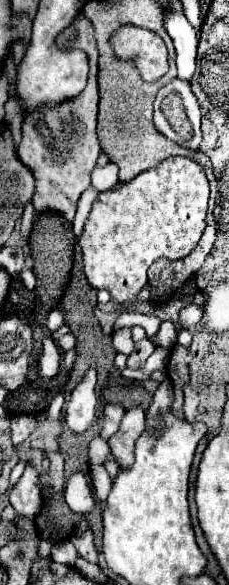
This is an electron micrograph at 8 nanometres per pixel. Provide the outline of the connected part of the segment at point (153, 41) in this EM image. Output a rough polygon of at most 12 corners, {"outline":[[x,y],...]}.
{"outline":[[123,26],[111,38],[117,58],[133,60],[145,82],[167,74],[159,36]]}

